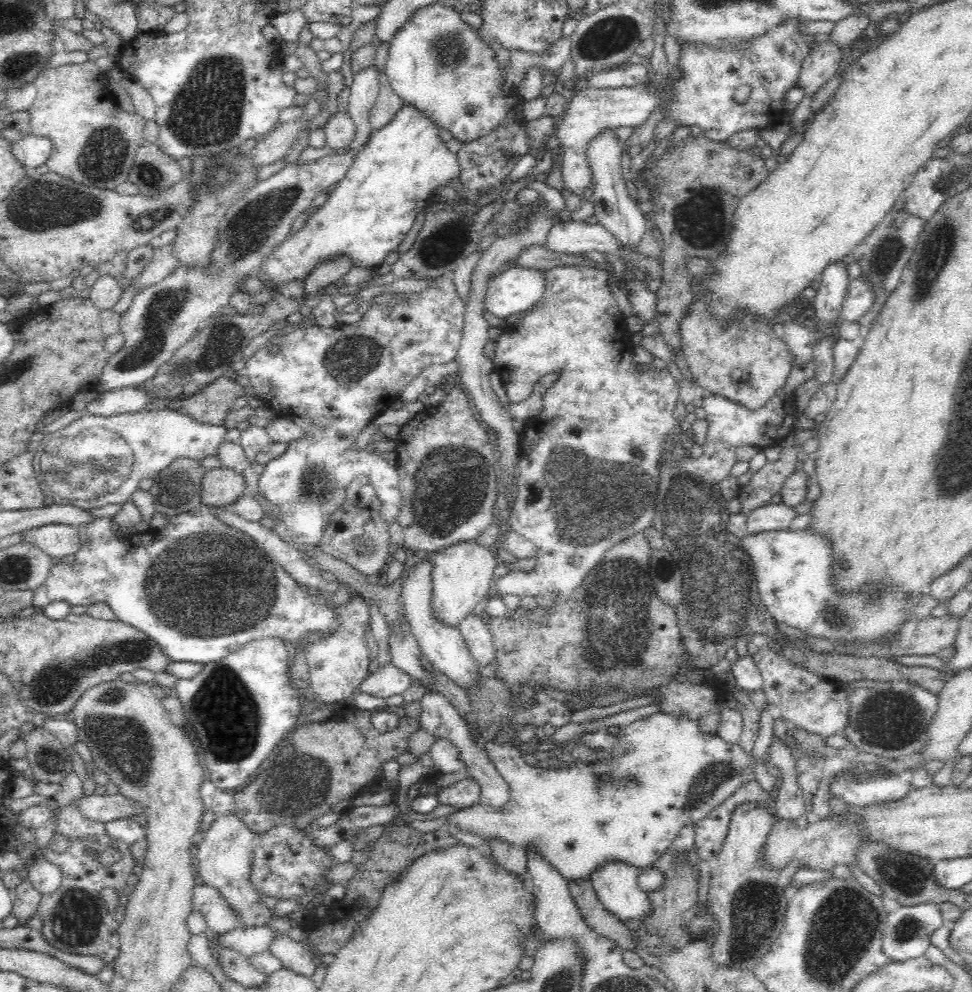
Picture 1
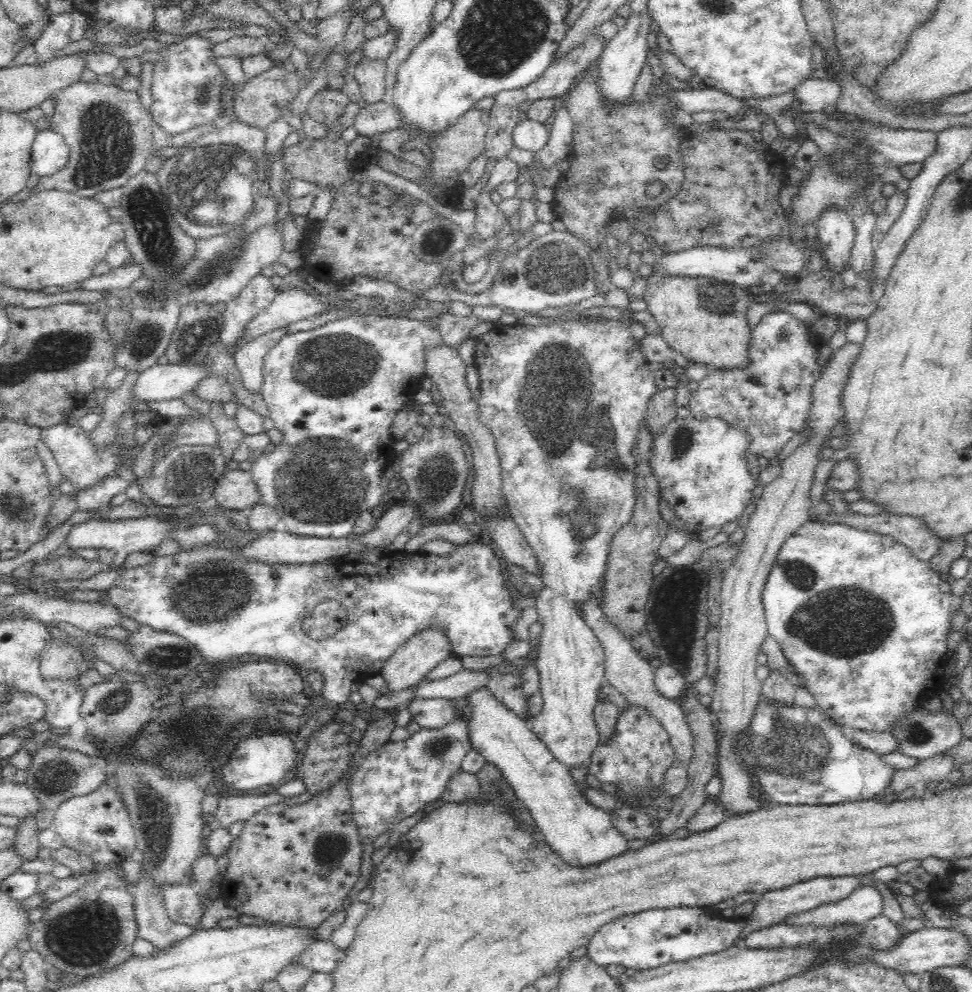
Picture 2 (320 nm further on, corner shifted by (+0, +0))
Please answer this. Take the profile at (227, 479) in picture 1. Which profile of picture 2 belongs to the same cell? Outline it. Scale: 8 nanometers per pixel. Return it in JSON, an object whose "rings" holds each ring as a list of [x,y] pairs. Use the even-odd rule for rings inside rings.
{"rings":[[[224,471],[213,492],[217,504],[222,508],[242,511],[261,502],[261,494],[254,482],[251,471]]]}

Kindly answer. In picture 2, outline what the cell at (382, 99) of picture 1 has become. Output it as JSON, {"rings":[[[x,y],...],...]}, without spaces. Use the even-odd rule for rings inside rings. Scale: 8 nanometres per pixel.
{"rings":[[[365,56],[351,69],[351,73],[359,84],[361,98],[366,103],[376,104],[388,98],[385,90],[386,69],[385,60],[370,60]]]}

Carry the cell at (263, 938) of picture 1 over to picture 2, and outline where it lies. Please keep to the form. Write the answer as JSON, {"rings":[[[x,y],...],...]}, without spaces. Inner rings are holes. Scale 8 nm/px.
{"rings":[[[320,939],[312,943],[307,951],[302,951],[299,963],[314,970],[314,972],[331,973],[344,956],[344,951],[338,949],[330,939]]]}

